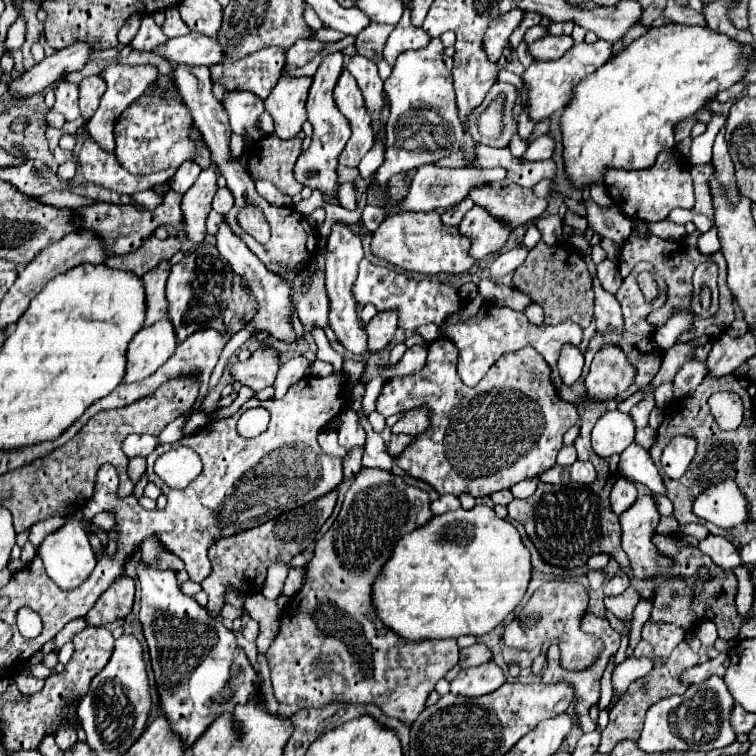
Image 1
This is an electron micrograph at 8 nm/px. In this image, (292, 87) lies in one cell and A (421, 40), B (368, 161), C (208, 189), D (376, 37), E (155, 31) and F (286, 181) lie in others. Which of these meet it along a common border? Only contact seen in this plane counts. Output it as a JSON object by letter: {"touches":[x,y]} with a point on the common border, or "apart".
{"A":"apart","B":"apart","C":"apart","D":"apart","E":"apart","F":{"touches":[283,138]}}

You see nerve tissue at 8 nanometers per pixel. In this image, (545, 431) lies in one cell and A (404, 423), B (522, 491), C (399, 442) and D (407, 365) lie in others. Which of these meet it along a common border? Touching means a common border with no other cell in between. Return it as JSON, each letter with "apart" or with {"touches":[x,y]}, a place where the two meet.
{"A":{"touches":[428,418]},"B":{"touches":[522,479]},"C":{"touches":[407,446]},"D":{"touches":[412,373]}}

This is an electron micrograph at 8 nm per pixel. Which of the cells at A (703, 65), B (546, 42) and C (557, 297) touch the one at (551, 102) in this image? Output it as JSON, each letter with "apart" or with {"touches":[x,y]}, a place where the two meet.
{"A":{"touches":[583,78]},"B":{"touches":[557,58]},"C":"apart"}

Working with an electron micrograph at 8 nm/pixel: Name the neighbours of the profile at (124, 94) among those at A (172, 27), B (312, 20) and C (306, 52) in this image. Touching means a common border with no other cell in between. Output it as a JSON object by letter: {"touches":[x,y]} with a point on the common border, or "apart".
{"A":"apart","B":"apart","C":"apart"}

